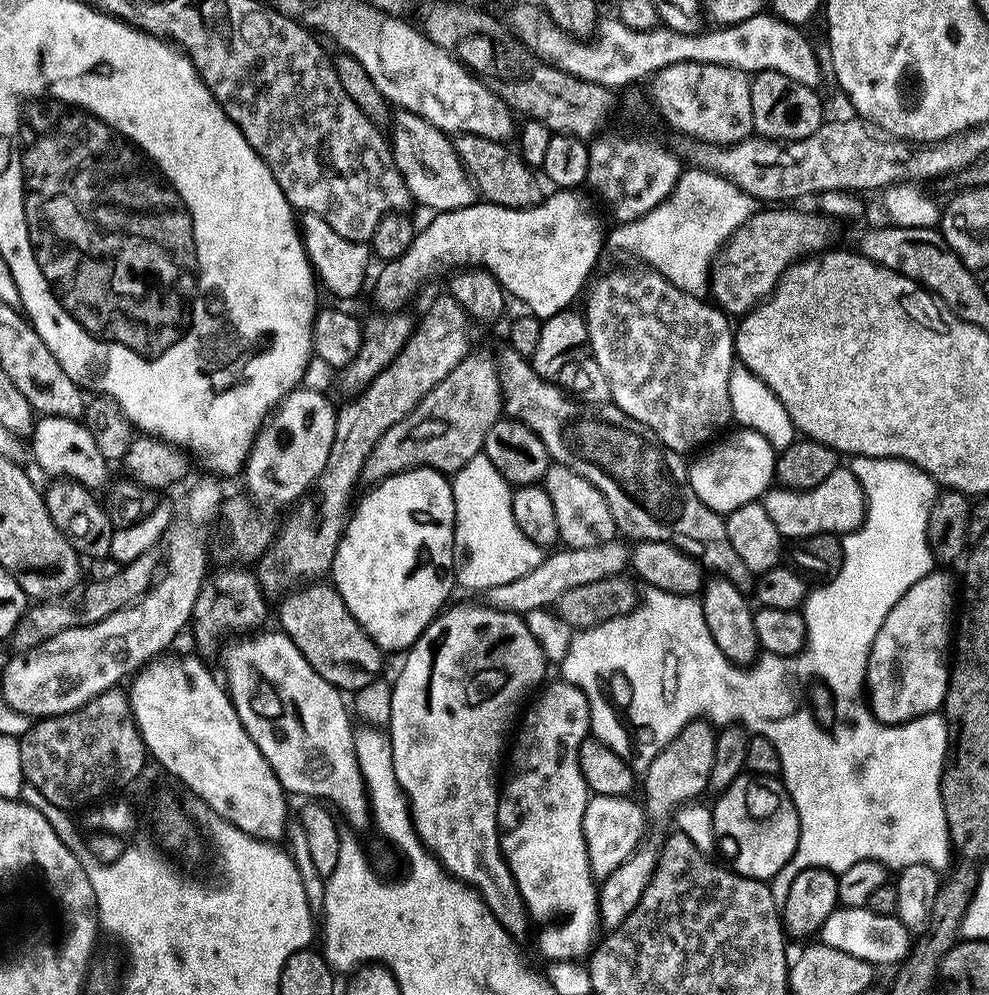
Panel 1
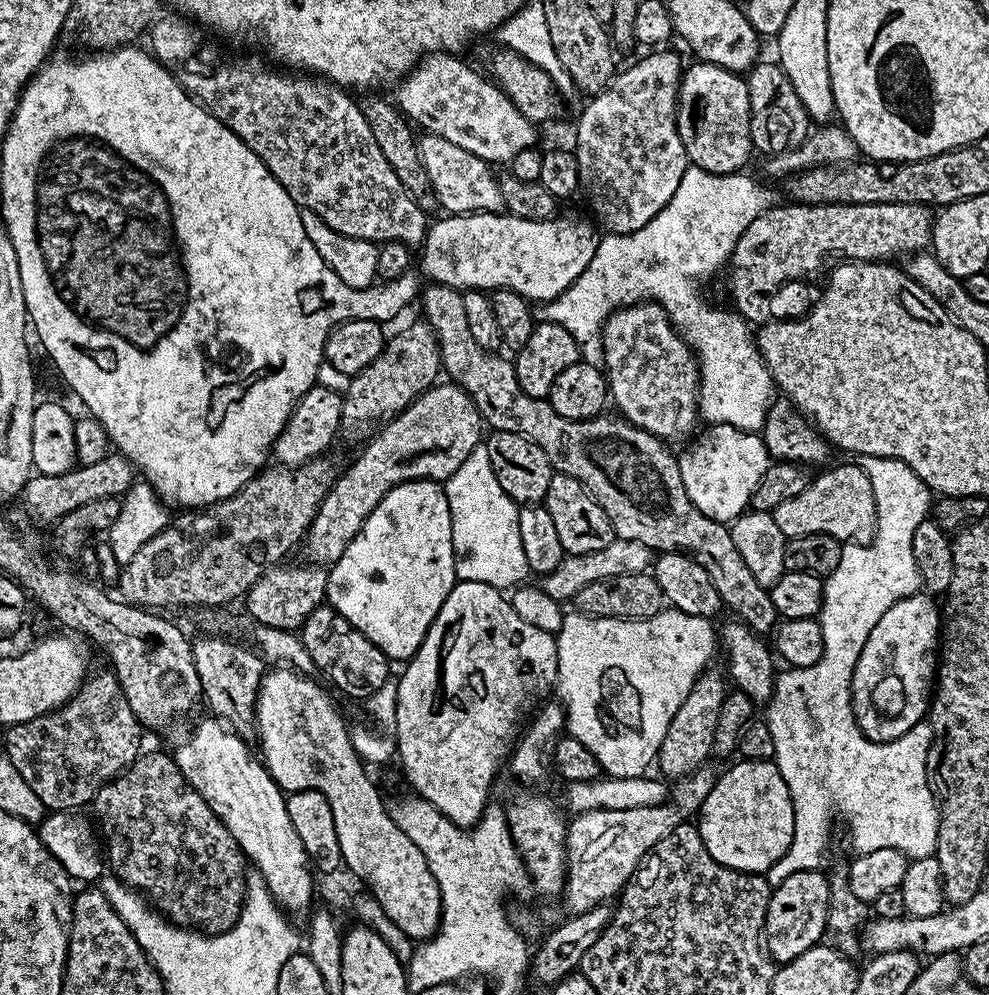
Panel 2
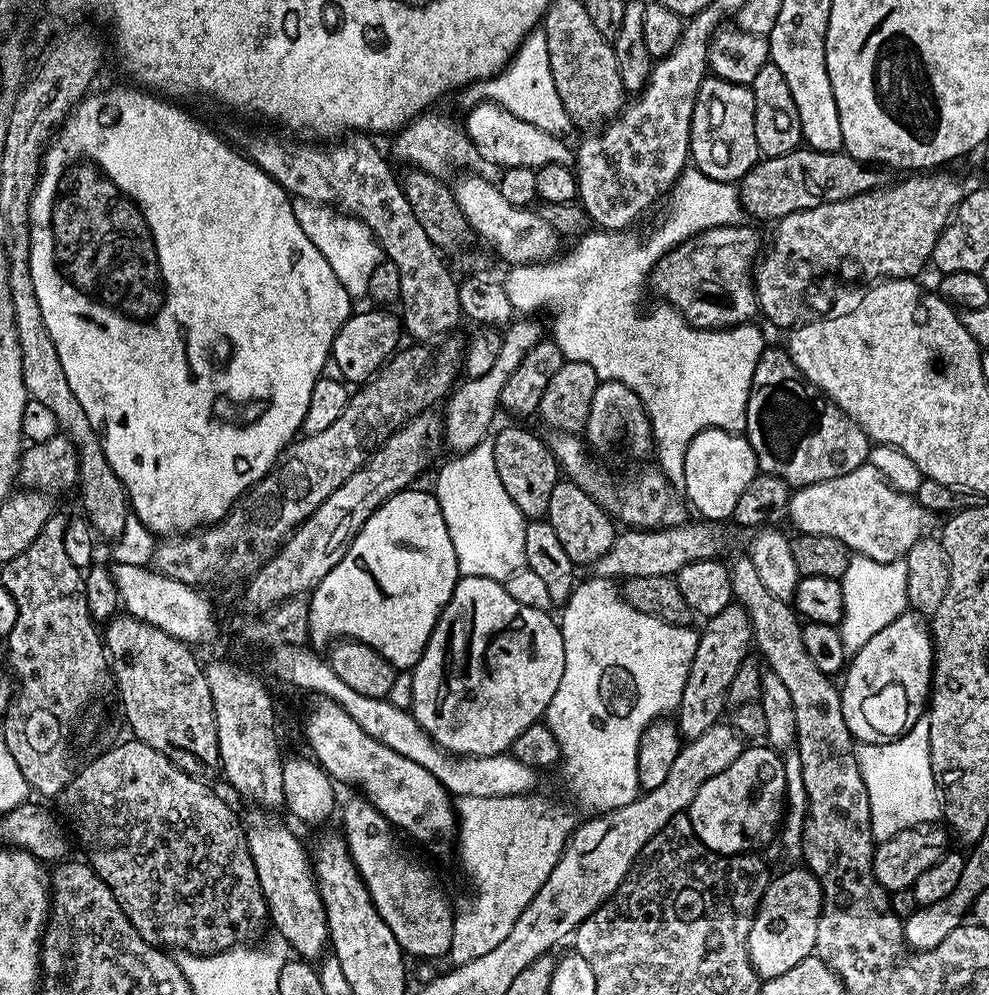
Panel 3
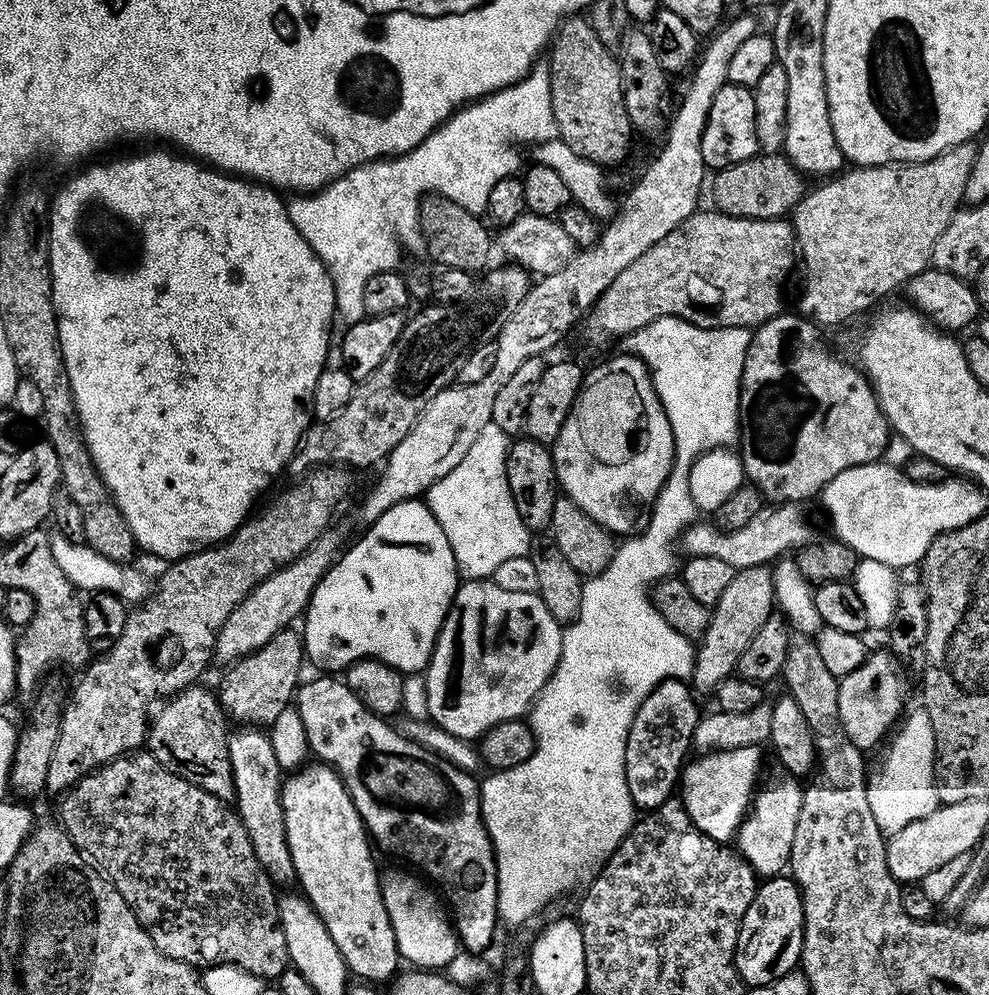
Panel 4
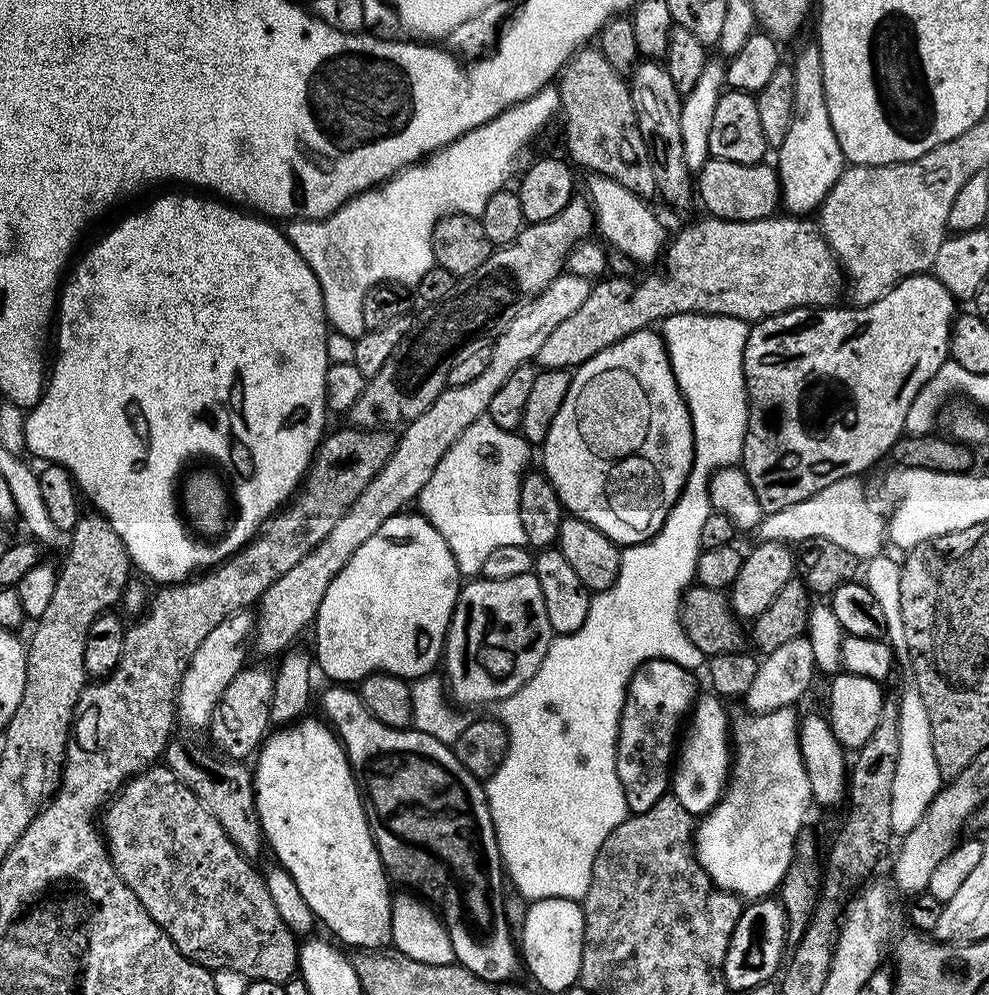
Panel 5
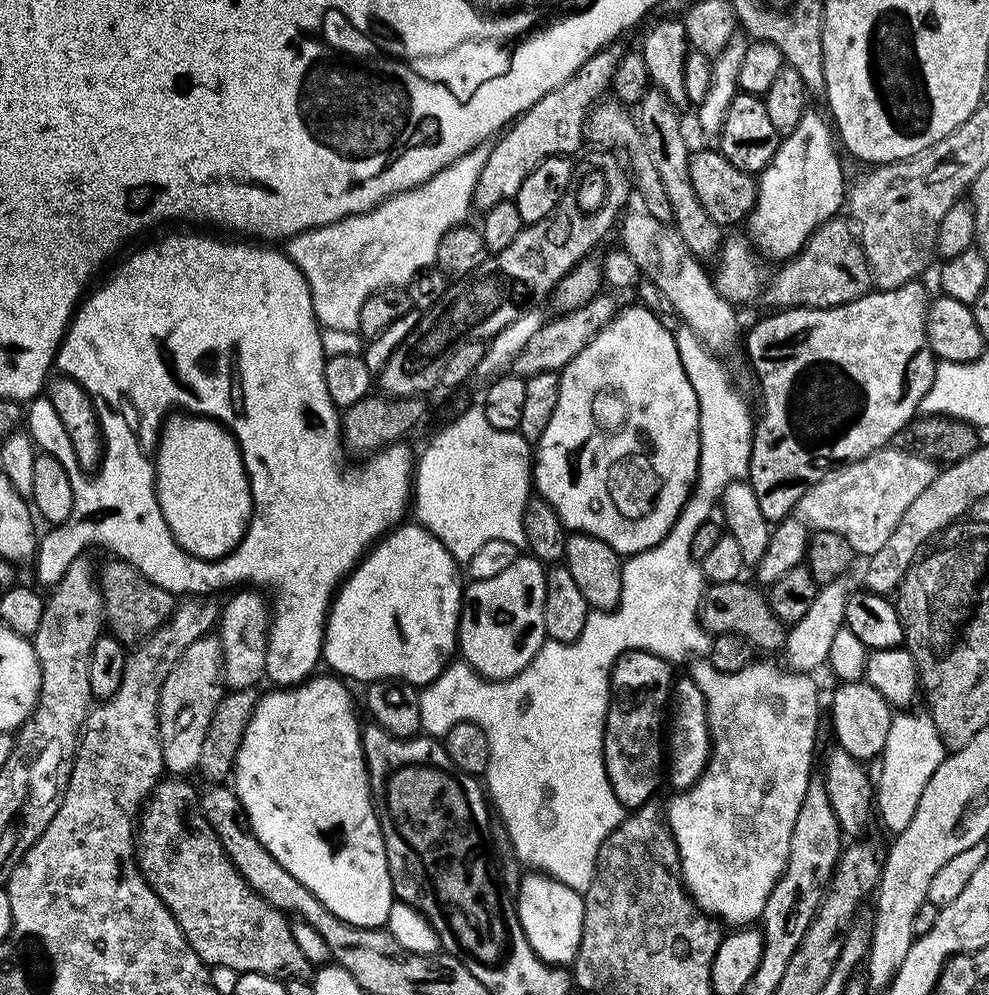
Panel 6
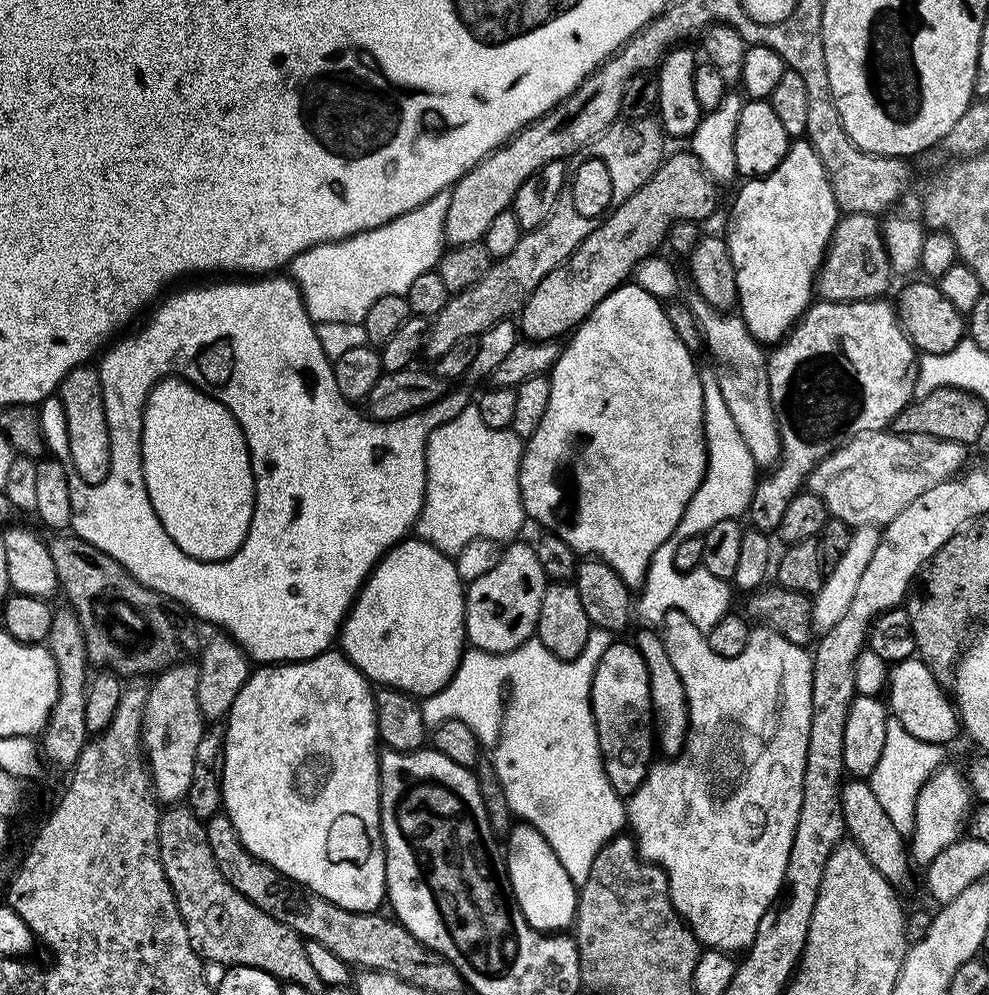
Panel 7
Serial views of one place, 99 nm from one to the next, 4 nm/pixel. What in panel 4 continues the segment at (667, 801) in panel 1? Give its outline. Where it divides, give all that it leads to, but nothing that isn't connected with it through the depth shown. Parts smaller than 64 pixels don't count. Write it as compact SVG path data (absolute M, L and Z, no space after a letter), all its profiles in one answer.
M759 564L736 571L722 598L711 605L708 625L694 648L696 661L692 667L690 684L697 693L715 693L717 686L735 673L738 658L742 658L742 650L746 650L746 646L754 639L754 634L758 634L762 622L774 615L775 604L776 591L771 567Z

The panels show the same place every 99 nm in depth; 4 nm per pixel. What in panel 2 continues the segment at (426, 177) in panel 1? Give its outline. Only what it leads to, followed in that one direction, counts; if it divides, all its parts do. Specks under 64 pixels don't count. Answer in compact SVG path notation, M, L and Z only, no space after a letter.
M421 135L418 145L420 161L428 175L428 187L445 213L499 212L504 208L500 182L497 173L491 172L489 161L470 154L470 150L462 150L462 146L454 146L454 142L446 142L441 136Z

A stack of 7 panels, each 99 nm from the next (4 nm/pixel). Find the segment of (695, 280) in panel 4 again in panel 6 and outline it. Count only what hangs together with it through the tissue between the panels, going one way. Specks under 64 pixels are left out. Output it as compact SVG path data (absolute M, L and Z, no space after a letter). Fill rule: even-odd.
M833 218L820 224L805 242L802 250L783 261L768 276L769 265L754 251L743 235L732 236L720 245L715 261L714 283L734 306L764 300L776 310L786 308L833 308L867 296L873 287L872 271L866 262L860 241L847 219ZM601 294L573 312L557 315L555 317L557 320L549 319L538 330L538 334L534 334L534 338L530 338L530 342L513 358L511 371L525 378L547 372L563 373L564 367L574 358L578 358L582 350L586 350L589 342L613 320L617 311L618 304L615 304L607 294Z

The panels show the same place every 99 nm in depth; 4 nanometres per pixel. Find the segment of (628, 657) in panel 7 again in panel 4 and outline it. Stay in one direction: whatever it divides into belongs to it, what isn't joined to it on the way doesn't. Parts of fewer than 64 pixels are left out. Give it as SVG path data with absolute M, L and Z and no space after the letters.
M663 680L654 686L654 690L650 690L650 694L646 694L642 706L638 706L638 714L634 714L634 722L626 738L626 790L630 790L630 798L637 809L651 810L673 799L682 769L689 759L688 748L690 752L693 747L692 735L702 715L702 709L696 705L695 698L693 689L685 681Z

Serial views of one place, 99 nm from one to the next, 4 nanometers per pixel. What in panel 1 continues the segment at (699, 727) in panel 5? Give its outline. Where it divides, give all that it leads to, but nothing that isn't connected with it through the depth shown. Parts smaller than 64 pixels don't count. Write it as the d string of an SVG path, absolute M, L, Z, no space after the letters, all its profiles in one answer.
M745 774L734 778L711 805L713 830L719 843L732 855L731 867L740 876L770 882L790 862L800 837L798 810L787 788L775 776Z

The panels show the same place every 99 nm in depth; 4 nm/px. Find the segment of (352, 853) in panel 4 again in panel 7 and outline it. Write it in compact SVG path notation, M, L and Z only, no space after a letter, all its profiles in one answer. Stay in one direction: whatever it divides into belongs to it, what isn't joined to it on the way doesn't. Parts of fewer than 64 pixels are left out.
M329 650L309 660L296 660L293 664L273 664L271 666L257 667L255 670L249 671L242 690L238 690L238 696L234 698L234 702L230 706L222 731L224 734L224 765L222 766L222 774L220 775L220 785L222 786L220 803L222 805L223 815L228 816L230 822L234 824L236 837L240 839L244 849L250 854L257 856L262 862L274 866L290 879L296 880L298 883L304 885L304 887L309 888L314 894L318 894L322 898L334 902L334 906L342 906L351 912L377 911L381 907L379 904L383 905L386 900L386 862L384 861L384 836L380 833L380 758L378 755L378 737L376 734L376 697L374 695L373 685L370 683L368 677L359 672L352 665L352 661L340 650Z

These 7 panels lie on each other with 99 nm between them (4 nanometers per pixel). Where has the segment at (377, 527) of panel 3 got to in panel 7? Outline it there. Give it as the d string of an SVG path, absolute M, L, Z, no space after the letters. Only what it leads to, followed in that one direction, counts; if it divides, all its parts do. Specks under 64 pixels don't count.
M405 538L384 553L372 575L364 581L340 630L339 647L373 685L397 688L417 698L432 696L450 682L466 651L465 599L466 584L460 579L455 559L422 539Z

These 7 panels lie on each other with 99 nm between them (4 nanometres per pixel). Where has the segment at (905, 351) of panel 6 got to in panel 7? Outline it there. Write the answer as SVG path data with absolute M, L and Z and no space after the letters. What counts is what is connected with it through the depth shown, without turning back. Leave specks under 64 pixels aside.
M884 298L847 302L820 300L813 303L808 311L800 317L798 323L792 327L791 332L771 349L768 356L768 377L770 378L770 398L774 406L774 414L778 422L778 434L780 435L780 458L778 466L773 467L767 474L761 475L756 481L756 489L746 513L747 519L752 519L750 521L751 527L760 532L775 533L782 522L782 514L786 514L786 506L790 506L793 498L805 487L808 476L828 457L830 452L835 452L841 444L853 436L863 436L865 432L885 431L891 425L893 418L912 403L915 394L918 352L917 349L913 348L908 335L904 333L904 327L898 319L897 309L889 301L888 305L886 301L887 299Z

